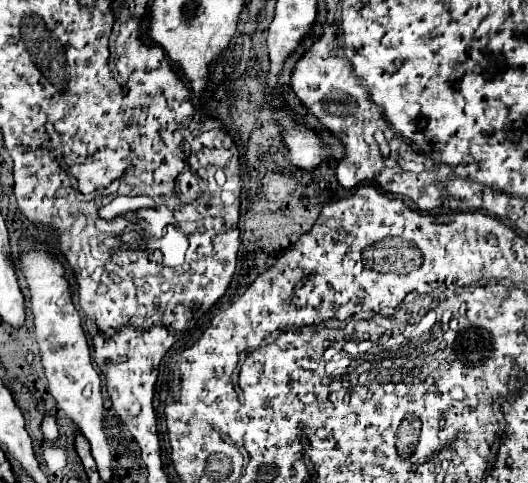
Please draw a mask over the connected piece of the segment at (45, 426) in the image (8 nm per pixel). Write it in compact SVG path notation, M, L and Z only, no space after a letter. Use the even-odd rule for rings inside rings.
M46 417L44 423L42 423L42 433L44 433L44 439L46 441L54 441L58 437L58 427L56 427L56 421L54 417Z

